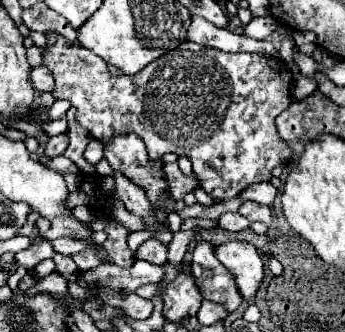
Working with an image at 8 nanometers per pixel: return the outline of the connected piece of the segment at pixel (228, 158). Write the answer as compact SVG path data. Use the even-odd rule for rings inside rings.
M48 32L50 48L44 52L44 66L50 68L56 80L54 98L70 100L76 112L76 122L84 126L96 140L108 140L114 134L138 134L150 158L162 158L166 152L186 156L192 162L194 174L202 182L202 190L216 200L230 200L240 190L254 182L270 182L272 170L280 164L290 164L292 148L280 138L276 130L276 116L284 112L290 102L292 72L276 58L250 52L220 52L216 48L184 42L176 50L166 52L160 60L150 62L136 76L112 76L106 62L78 44L64 42L62 36Z

